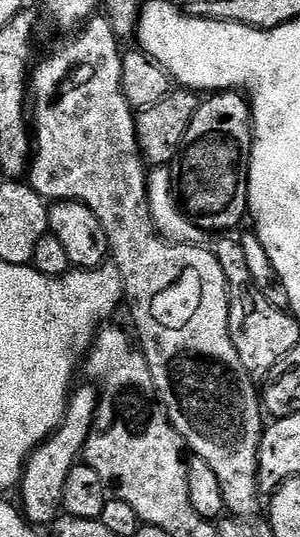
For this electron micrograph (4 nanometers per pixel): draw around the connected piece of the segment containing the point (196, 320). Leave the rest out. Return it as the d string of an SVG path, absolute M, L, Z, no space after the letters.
M91 17L86 20L81 29L75 30L73 34L63 39L66 40L47 59L39 58L37 60L32 71L32 158L28 172L29 185L47 201L75 199L77 203L88 205L88 209L92 209L92 213L96 213L100 225L104 225L104 233L108 233L113 266L117 267L118 272L122 274L124 303L125 306L130 306L130 315L134 318L135 329L138 330L138 335L136 334L137 342L140 344L142 354L146 356L148 369L152 369L152 381L156 381L158 396L168 413L170 423L180 433L183 444L191 452L194 450L193 454L197 458L208 461L208 465L216 472L216 477L220 481L220 490L224 493L226 511L231 516L240 519L257 516L259 514L258 495L260 496L258 450L260 449L260 441L264 430L264 422L262 423L264 412L259 388L256 386L255 380L251 379L249 373L244 369L244 365L240 361L240 353L236 353L236 345L232 345L230 326L228 325L230 291L226 287L224 269L220 269L220 261L214 255L213 250L192 243L171 243L163 239L154 226L154 218L150 208L150 194L146 184L148 164L142 158L142 150L138 144L136 111L135 108L130 106L128 97L124 97L124 89L122 88L122 56L124 51L123 48L118 48L120 40L115 35L110 22L105 17Z

